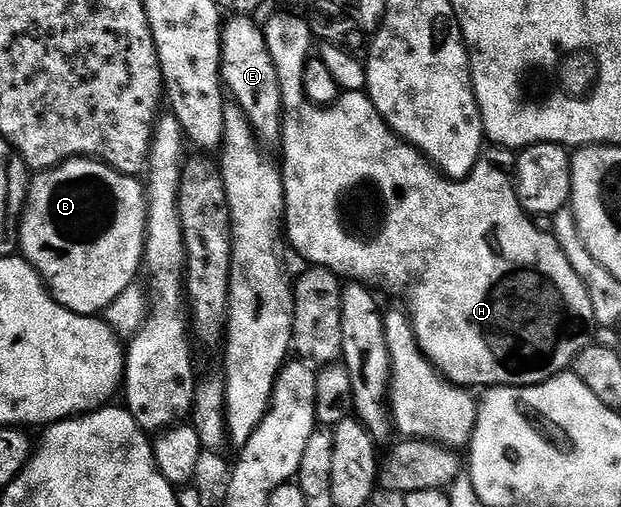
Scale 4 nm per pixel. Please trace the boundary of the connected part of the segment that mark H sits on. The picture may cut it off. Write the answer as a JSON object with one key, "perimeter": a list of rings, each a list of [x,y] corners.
{"perimeter":[[[285,75],[283,79],[285,79],[285,83],[281,87],[281,110],[283,112],[283,118],[281,121],[281,138],[279,140],[281,155],[285,158],[285,164],[282,162],[279,167],[281,178],[285,184],[285,218],[283,220],[283,227],[287,232],[287,239],[289,235],[290,241],[293,242],[294,249],[306,259],[304,262],[314,267],[326,267],[327,269],[331,269],[342,280],[368,285],[373,289],[382,287],[383,290],[390,291],[393,295],[398,295],[398,297],[406,303],[404,306],[407,308],[409,322],[413,325],[413,332],[417,338],[418,345],[421,347],[421,352],[432,361],[434,367],[436,367],[446,379],[450,379],[452,383],[457,384],[459,387],[466,389],[478,389],[477,387],[481,387],[480,389],[488,389],[490,387],[526,387],[527,385],[539,385],[543,381],[547,381],[556,375],[566,374],[566,372],[572,368],[578,353],[580,353],[584,347],[588,347],[591,342],[590,331],[594,326],[591,297],[587,293],[583,281],[579,281],[579,275],[575,273],[575,269],[571,269],[571,265],[567,262],[567,257],[563,257],[563,251],[559,249],[555,237],[548,230],[540,231],[540,229],[533,224],[536,222],[534,222],[521,207],[521,202],[519,201],[519,197],[515,190],[514,180],[510,178],[510,176],[508,179],[499,168],[492,167],[491,164],[485,163],[486,161],[478,162],[477,166],[473,168],[473,172],[469,174],[466,179],[446,179],[416,147],[413,147],[410,143],[400,139],[400,137],[385,124],[385,118],[375,109],[375,105],[369,100],[368,94],[366,94],[365,91],[346,91],[338,95],[337,100],[333,103],[321,106],[311,102],[305,95],[305,90],[303,89],[303,75]]]}

